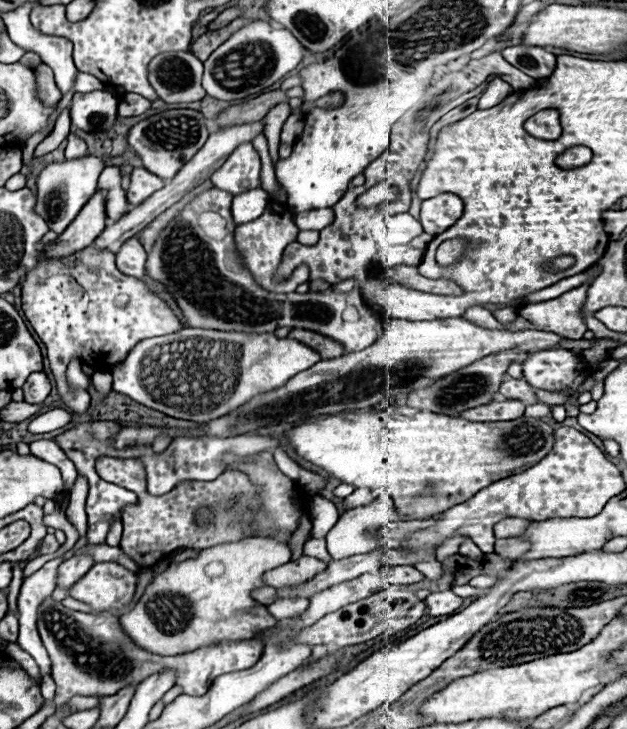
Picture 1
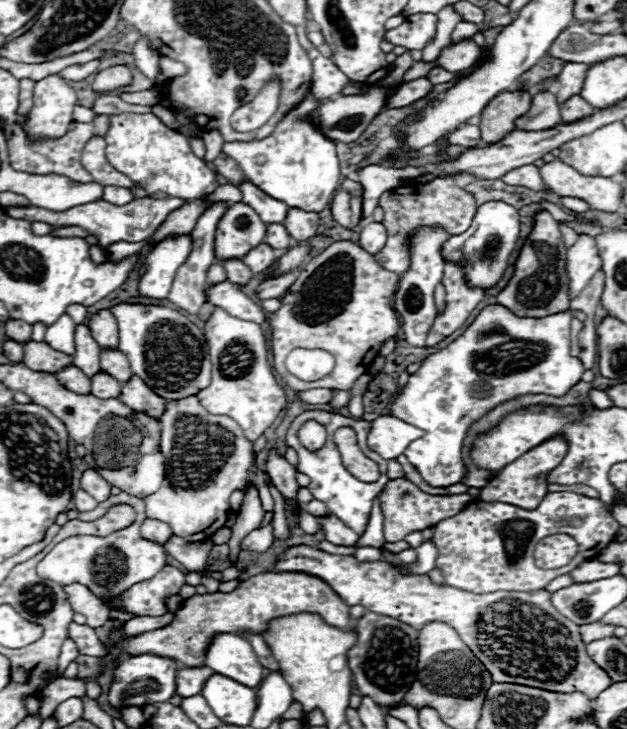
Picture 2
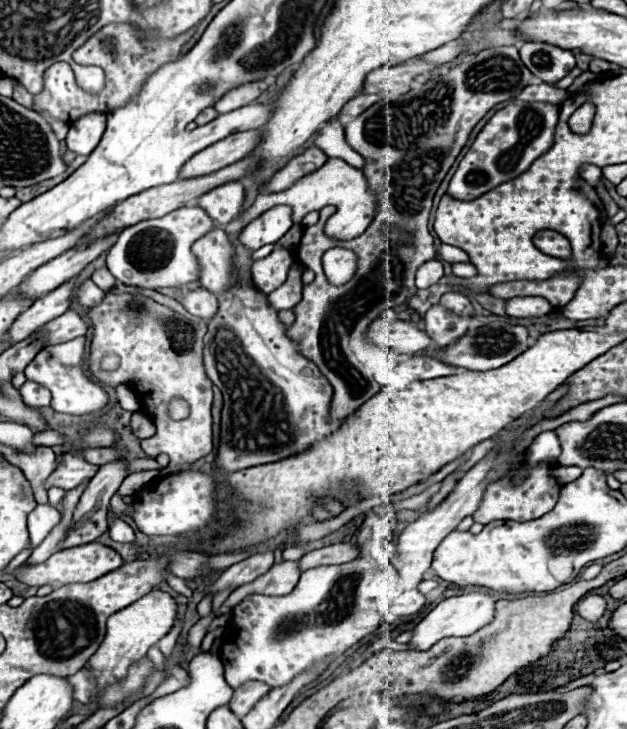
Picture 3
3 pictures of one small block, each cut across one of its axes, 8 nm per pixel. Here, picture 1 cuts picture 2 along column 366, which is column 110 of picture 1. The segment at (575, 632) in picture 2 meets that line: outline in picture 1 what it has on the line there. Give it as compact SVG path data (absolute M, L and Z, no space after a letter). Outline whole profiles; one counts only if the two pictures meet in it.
M116 562L94 564L70 592L72 598L88 604L94 612L124 610L136 594L138 574Z

